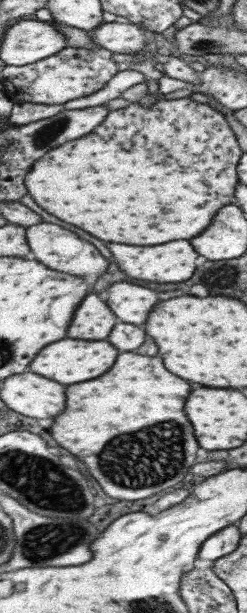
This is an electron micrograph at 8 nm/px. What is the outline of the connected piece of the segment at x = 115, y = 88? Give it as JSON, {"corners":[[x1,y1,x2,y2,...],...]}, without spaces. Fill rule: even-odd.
{"corners":[[135,70,120,71,111,79,110,83,101,91,95,95,89,95,89,97,74,99,72,102,65,103,65,109,87,109,87,107,97,107,99,105,105,105,117,97,121,97,123,91,139,85,139,83,146,83,147,76,141,72]]}

